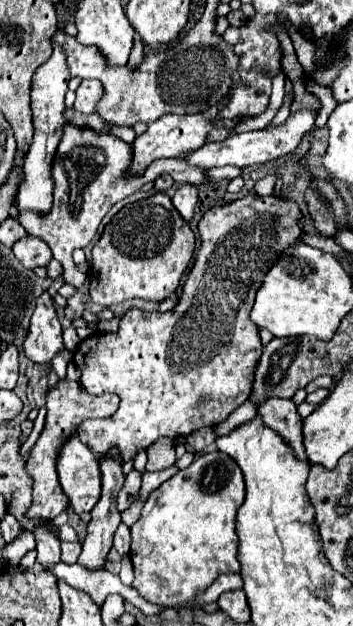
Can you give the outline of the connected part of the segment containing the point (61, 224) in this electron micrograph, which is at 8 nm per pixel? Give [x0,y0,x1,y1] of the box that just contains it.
[18,123,204,287]

